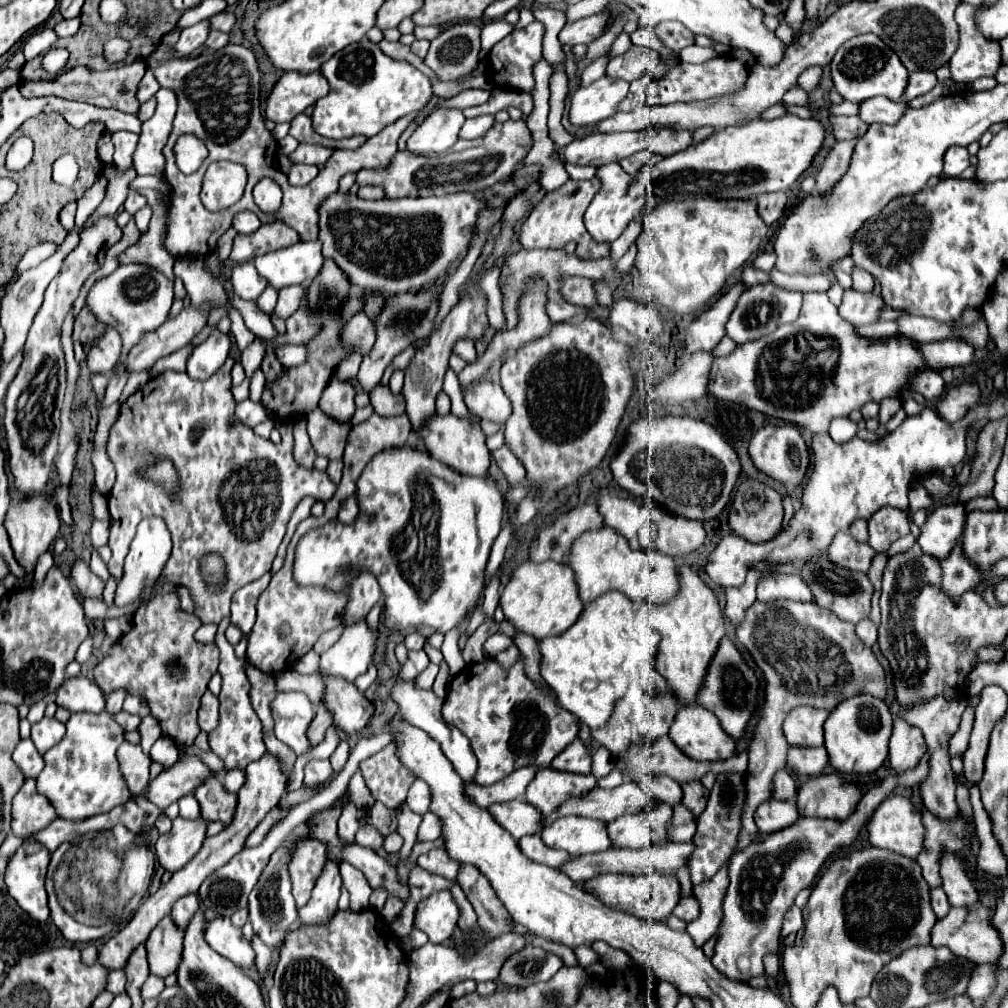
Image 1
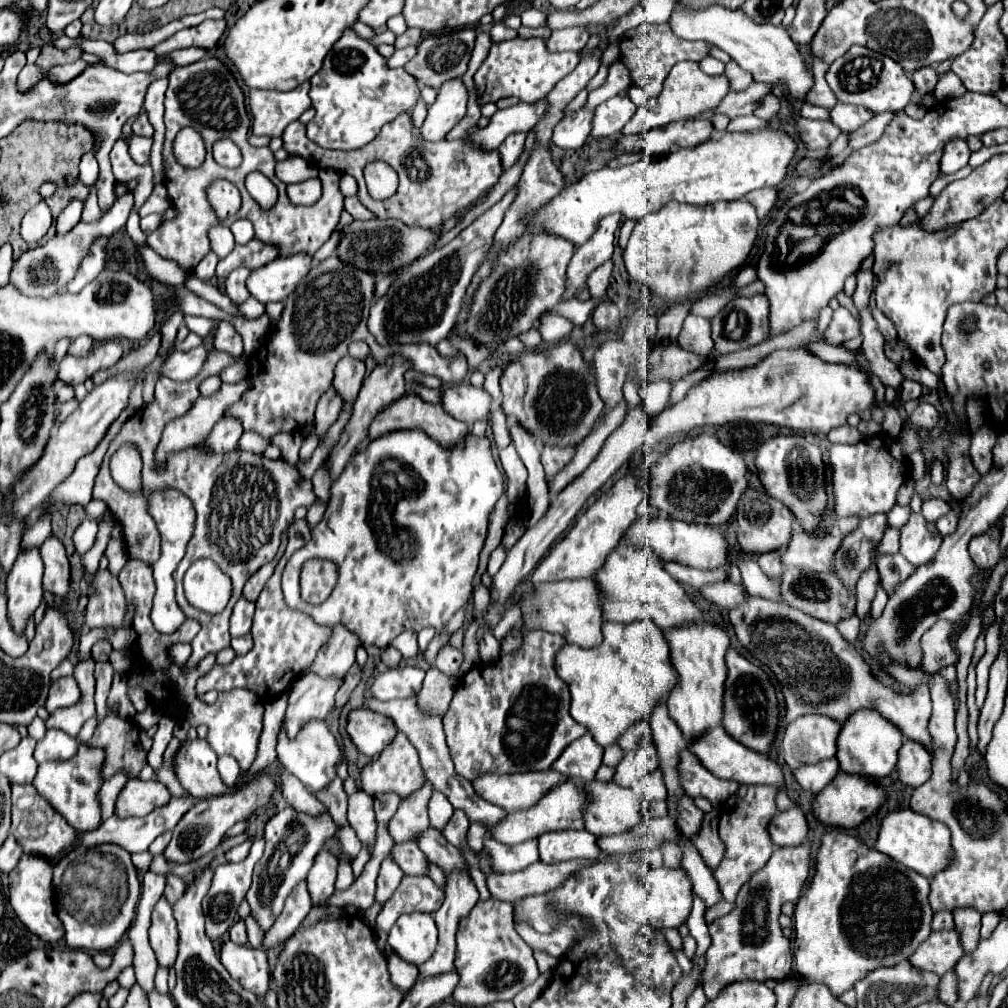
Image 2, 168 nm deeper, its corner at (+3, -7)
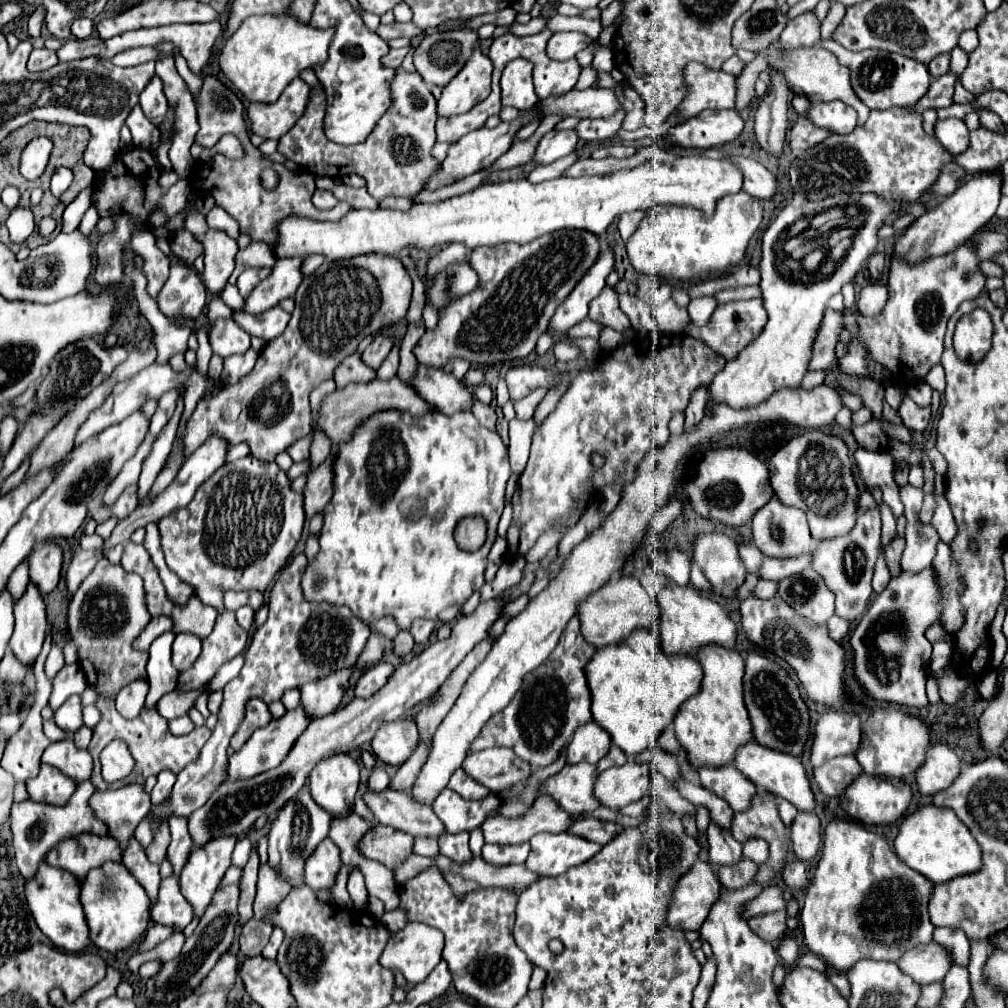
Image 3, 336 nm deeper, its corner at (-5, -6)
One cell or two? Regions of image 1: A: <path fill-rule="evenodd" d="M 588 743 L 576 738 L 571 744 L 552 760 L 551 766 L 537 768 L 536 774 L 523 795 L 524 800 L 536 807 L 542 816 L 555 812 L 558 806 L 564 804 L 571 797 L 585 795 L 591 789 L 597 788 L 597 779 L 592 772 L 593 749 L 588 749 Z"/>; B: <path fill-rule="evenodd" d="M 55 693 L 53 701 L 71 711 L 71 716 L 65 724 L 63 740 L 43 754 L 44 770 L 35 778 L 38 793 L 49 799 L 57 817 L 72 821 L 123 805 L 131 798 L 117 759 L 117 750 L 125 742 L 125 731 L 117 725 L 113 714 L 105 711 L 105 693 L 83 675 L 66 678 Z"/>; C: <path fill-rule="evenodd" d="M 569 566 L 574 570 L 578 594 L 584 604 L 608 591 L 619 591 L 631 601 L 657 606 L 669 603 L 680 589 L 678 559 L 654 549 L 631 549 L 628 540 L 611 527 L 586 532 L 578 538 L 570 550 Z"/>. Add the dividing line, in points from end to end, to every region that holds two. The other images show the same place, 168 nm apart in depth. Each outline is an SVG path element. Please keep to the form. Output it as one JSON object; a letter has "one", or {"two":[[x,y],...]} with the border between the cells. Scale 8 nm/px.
{"A":{"two":[[551,765],[553,768],[560,770],[590,774]]},"B":{"two":[[104,711],[78,711],[71,713]]},"C":"one"}

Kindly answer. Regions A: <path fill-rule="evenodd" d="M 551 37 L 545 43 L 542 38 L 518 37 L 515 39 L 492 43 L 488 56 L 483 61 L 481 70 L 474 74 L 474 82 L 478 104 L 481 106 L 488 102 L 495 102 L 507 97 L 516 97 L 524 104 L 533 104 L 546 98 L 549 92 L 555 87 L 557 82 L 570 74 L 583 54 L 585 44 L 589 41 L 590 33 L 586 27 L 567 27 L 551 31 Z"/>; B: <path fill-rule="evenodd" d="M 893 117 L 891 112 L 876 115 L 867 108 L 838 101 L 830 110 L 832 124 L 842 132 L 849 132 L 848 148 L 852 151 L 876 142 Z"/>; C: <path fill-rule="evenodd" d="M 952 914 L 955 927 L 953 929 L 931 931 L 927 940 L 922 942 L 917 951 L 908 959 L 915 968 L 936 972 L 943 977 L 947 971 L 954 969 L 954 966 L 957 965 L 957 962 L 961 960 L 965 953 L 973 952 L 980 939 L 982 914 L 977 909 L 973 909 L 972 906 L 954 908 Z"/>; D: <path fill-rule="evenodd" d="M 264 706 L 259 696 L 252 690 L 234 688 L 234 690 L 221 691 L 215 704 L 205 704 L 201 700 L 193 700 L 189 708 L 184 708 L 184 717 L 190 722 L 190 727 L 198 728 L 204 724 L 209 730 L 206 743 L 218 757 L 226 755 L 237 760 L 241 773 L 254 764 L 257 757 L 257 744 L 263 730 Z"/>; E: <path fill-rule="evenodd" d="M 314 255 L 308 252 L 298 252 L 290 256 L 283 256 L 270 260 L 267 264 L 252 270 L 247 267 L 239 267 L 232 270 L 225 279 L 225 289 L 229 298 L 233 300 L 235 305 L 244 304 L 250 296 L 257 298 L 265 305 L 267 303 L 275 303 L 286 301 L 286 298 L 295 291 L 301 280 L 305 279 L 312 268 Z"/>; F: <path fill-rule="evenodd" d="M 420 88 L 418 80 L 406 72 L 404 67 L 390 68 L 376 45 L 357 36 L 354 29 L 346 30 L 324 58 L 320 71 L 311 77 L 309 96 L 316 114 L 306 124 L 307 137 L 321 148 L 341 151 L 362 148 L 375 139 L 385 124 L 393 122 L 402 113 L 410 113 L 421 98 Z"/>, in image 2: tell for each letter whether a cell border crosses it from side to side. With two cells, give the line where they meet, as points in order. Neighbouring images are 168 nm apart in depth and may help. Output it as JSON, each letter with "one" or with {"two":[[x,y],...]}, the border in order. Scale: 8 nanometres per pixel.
{"A":{"two":[[546,43],[545,46],[551,52],[571,50],[580,54]]},"B":{"two":[[875,114],[866,124],[849,133]]},"C":{"two":[[955,927],[960,940],[965,952]]},"D":"one","E":{"two":[[251,271],[245,280],[246,287],[251,295]]},"F":"one"}

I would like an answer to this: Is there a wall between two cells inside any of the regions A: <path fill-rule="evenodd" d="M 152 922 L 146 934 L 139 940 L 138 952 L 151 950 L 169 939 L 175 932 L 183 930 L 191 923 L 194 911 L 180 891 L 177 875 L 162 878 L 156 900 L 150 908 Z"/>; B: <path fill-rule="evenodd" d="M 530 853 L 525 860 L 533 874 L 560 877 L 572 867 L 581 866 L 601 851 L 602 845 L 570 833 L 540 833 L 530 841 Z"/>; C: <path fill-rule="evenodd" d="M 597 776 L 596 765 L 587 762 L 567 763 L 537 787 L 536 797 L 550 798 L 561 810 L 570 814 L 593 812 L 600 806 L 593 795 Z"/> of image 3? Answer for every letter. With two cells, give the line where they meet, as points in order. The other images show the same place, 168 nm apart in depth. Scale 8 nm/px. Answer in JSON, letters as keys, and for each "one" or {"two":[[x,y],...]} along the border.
{"A":{"two":[[152,922],[156,921],[165,925],[173,925],[178,931]]},"B":"one","C":"one"}

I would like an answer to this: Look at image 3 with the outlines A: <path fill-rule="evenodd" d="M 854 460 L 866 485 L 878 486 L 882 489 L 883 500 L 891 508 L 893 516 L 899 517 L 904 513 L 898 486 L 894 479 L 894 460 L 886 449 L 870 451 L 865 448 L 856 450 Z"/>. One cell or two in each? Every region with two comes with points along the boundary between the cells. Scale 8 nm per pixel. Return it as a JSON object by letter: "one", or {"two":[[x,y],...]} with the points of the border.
{"A":"one"}

